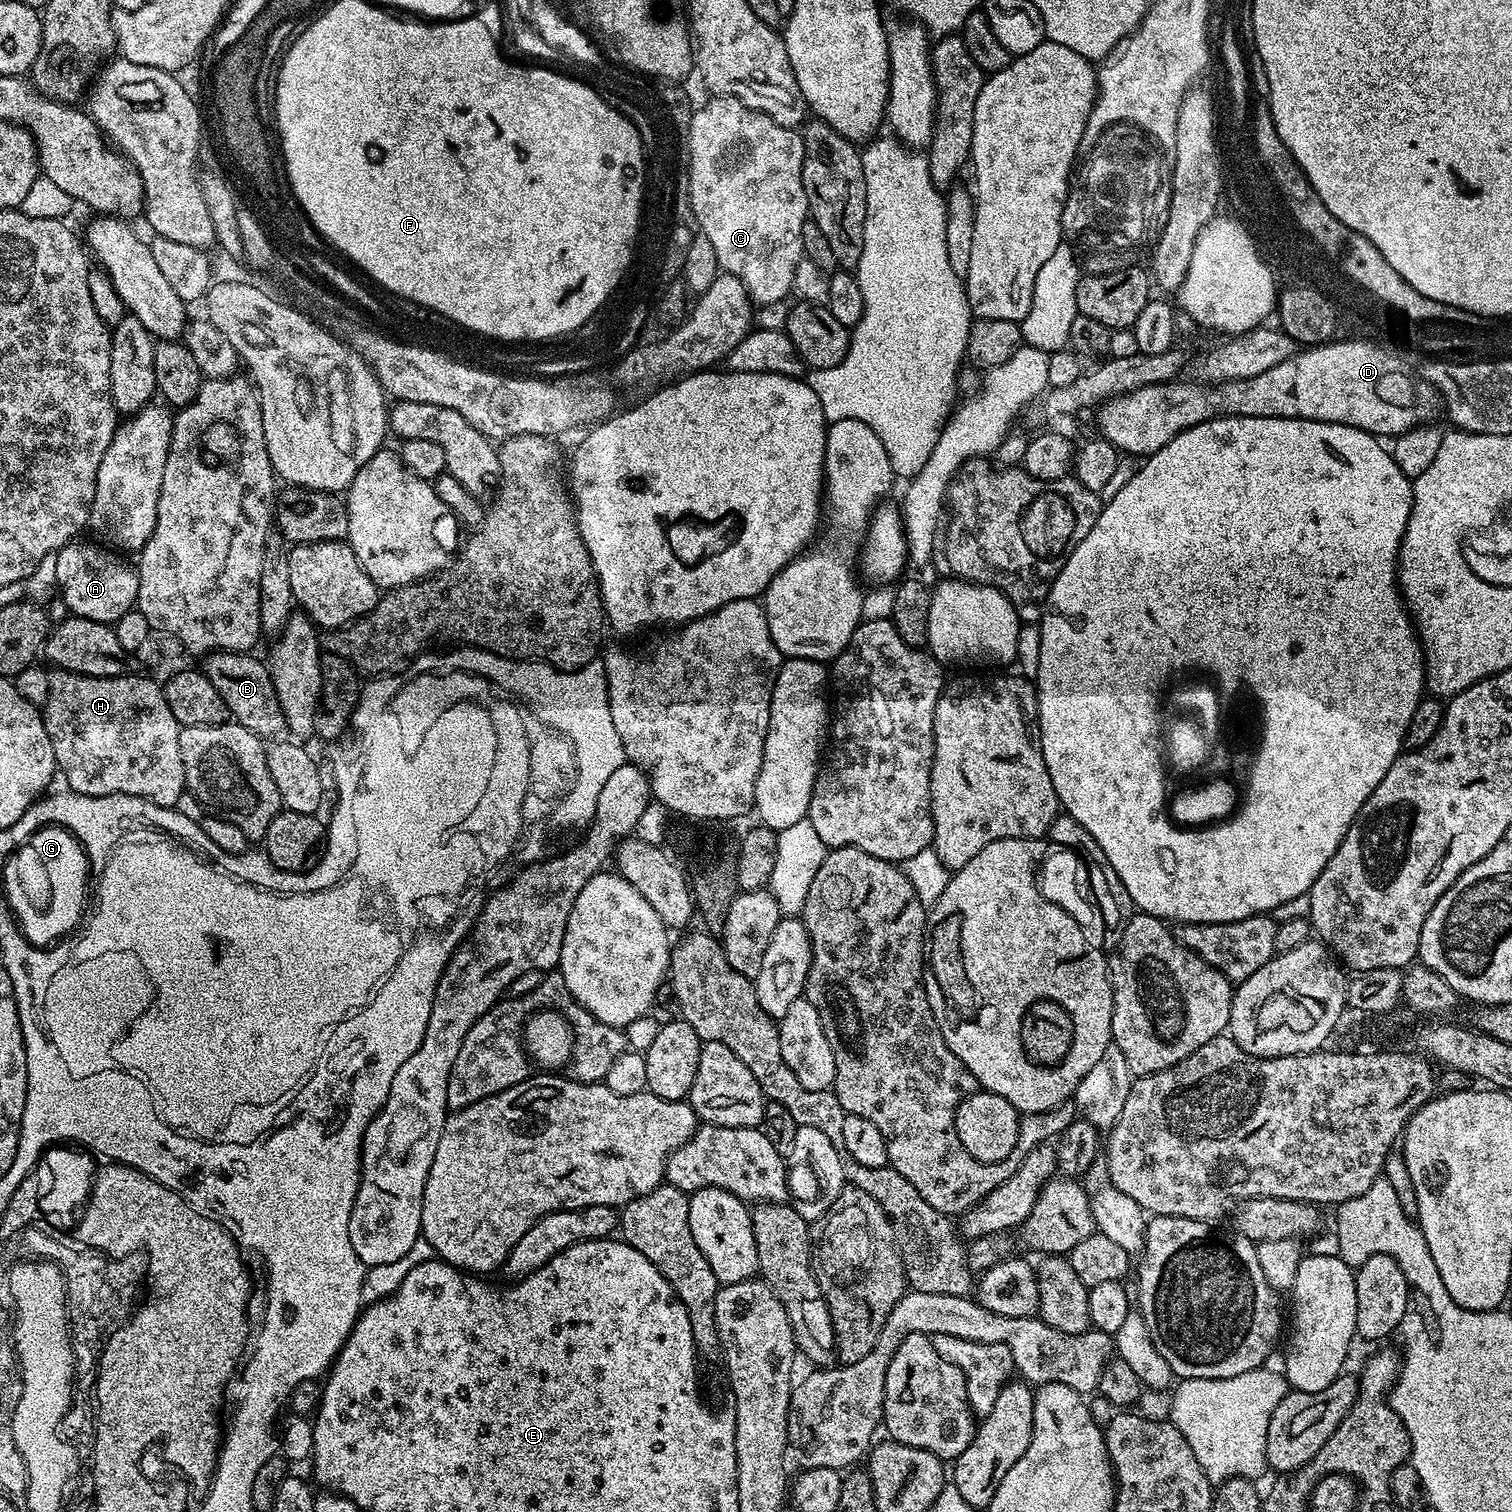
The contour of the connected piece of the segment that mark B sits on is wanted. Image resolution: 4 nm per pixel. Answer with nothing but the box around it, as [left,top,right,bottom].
[202,650,286,738]

